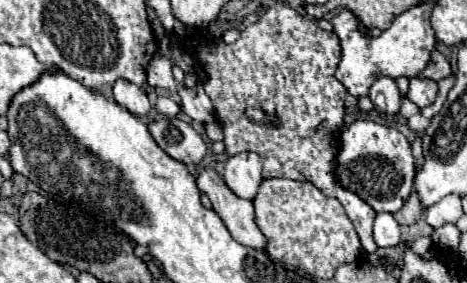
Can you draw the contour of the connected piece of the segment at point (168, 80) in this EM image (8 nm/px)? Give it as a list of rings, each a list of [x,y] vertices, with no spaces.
[[[156,54],[152,60],[150,60],[150,66],[148,66],[148,84],[154,86],[154,88],[166,88],[170,92],[178,92],[180,84],[176,84],[176,78],[172,76],[172,60],[162,56],[162,54]]]

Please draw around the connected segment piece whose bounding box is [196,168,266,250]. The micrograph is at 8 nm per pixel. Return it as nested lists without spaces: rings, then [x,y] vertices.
[[[214,168],[198,172],[196,186],[210,198],[214,212],[224,220],[226,228],[230,230],[236,242],[256,250],[264,250],[266,238],[254,222],[254,206],[250,200],[238,198],[224,184],[224,180],[218,176]]]

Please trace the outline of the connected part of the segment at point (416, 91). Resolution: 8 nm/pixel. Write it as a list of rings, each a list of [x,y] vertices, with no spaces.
[[[412,78],[410,80],[410,90],[408,90],[408,98],[424,108],[424,106],[430,106],[434,100],[436,100],[436,94],[438,94],[438,84],[434,80],[426,80],[426,78]]]

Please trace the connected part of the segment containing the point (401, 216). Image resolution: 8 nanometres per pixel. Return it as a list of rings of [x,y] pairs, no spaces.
[[[416,192],[408,198],[408,202],[404,204],[404,208],[400,208],[400,212],[394,214],[394,220],[400,224],[400,226],[410,226],[414,224],[418,218],[422,216],[422,206],[418,202],[418,196]]]

